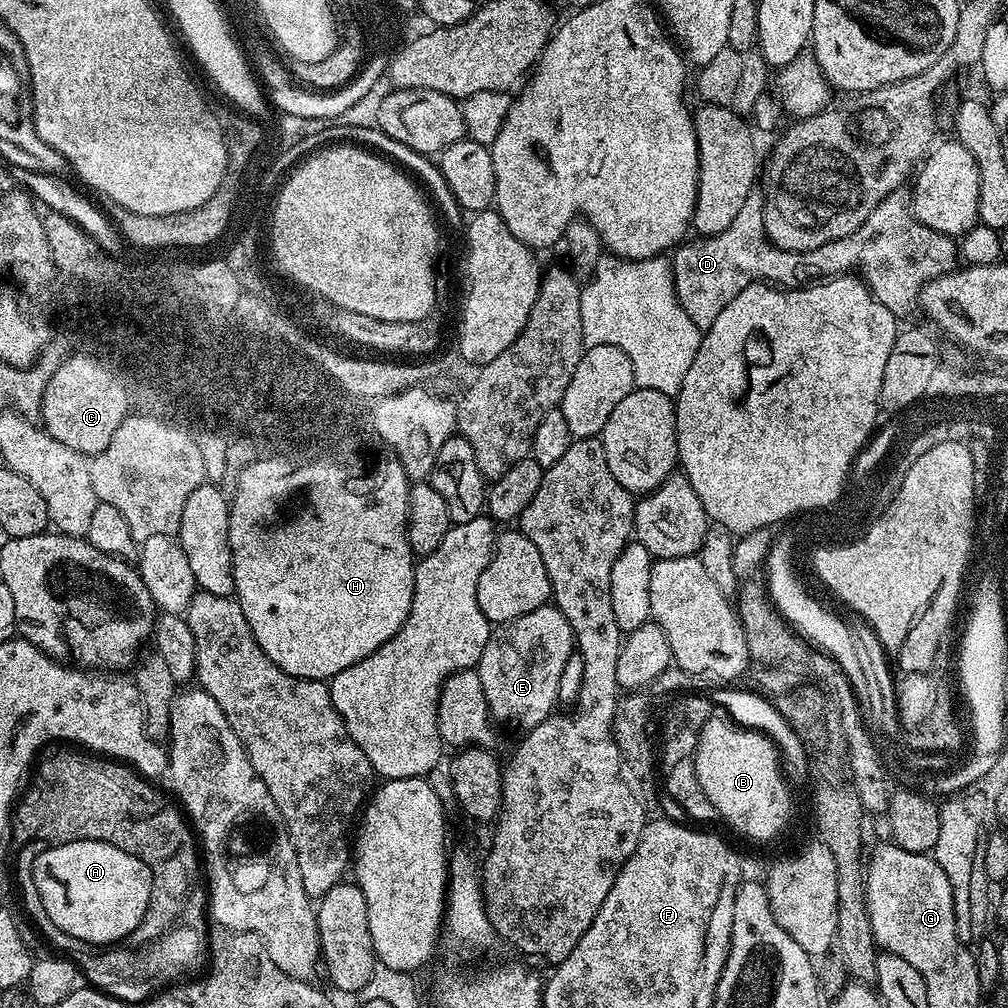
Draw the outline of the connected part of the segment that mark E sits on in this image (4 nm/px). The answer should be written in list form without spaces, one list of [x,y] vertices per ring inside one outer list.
[[[551,603],[542,605],[538,610],[530,610],[530,614],[522,614],[504,624],[495,625],[486,642],[486,650],[482,650],[482,658],[475,667],[493,721],[520,720],[521,729],[527,730],[553,715],[555,708],[552,707],[558,704],[558,682],[562,682],[562,666],[566,666],[573,654],[574,637],[570,622],[564,609]]]

